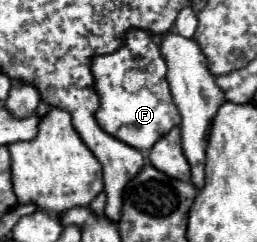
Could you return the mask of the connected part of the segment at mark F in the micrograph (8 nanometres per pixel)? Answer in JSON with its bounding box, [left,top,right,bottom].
[92,28,180,150]

